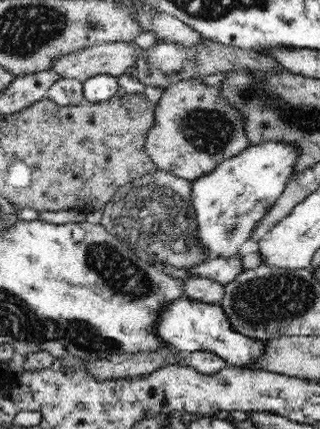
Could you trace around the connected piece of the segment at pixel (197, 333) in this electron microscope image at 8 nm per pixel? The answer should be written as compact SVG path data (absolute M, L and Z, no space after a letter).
M182 297L174 300L157 316L157 335L166 344L185 354L208 351L224 359L229 366L242 369L256 368L257 360L265 355L264 341L238 332L230 324L229 317L219 304L208 304Z

